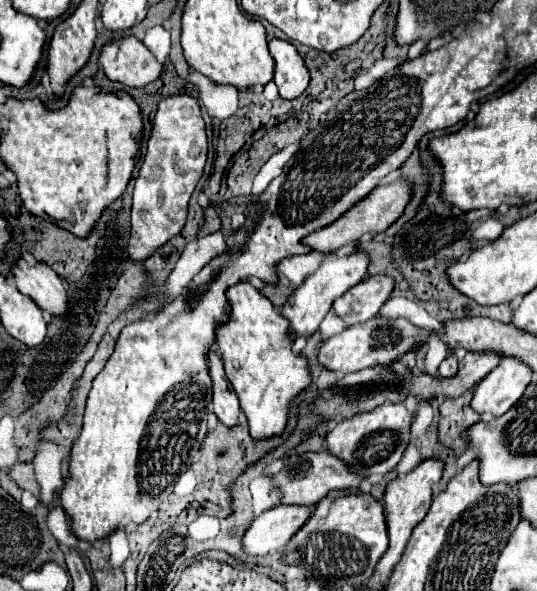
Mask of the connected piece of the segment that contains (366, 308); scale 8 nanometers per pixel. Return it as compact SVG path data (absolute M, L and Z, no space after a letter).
M387 274L369 276L351 290L347 290L341 298L337 298L333 310L345 320L347 326L367 322L389 300L393 288L395 280L391 276Z

